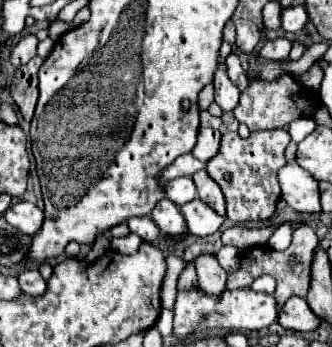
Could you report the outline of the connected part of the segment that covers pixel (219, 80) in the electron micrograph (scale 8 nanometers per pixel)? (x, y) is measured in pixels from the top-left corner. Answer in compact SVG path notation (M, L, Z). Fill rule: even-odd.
M223 43L221 51L219 51L219 65L215 69L215 103L223 109L223 111L233 111L237 101L239 101L239 89L235 83L231 83L229 75L227 75L227 67L225 67L225 59L231 53L231 45Z

